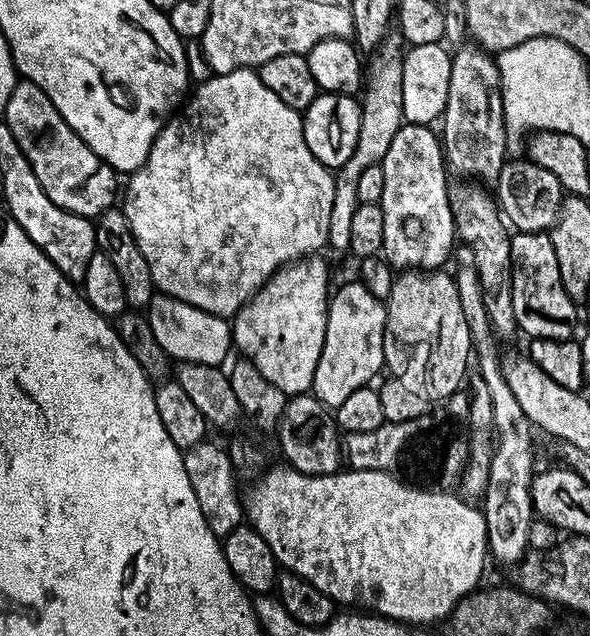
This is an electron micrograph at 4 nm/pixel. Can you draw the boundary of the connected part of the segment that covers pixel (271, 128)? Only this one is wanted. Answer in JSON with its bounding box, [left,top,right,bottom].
[121,67,335,319]

